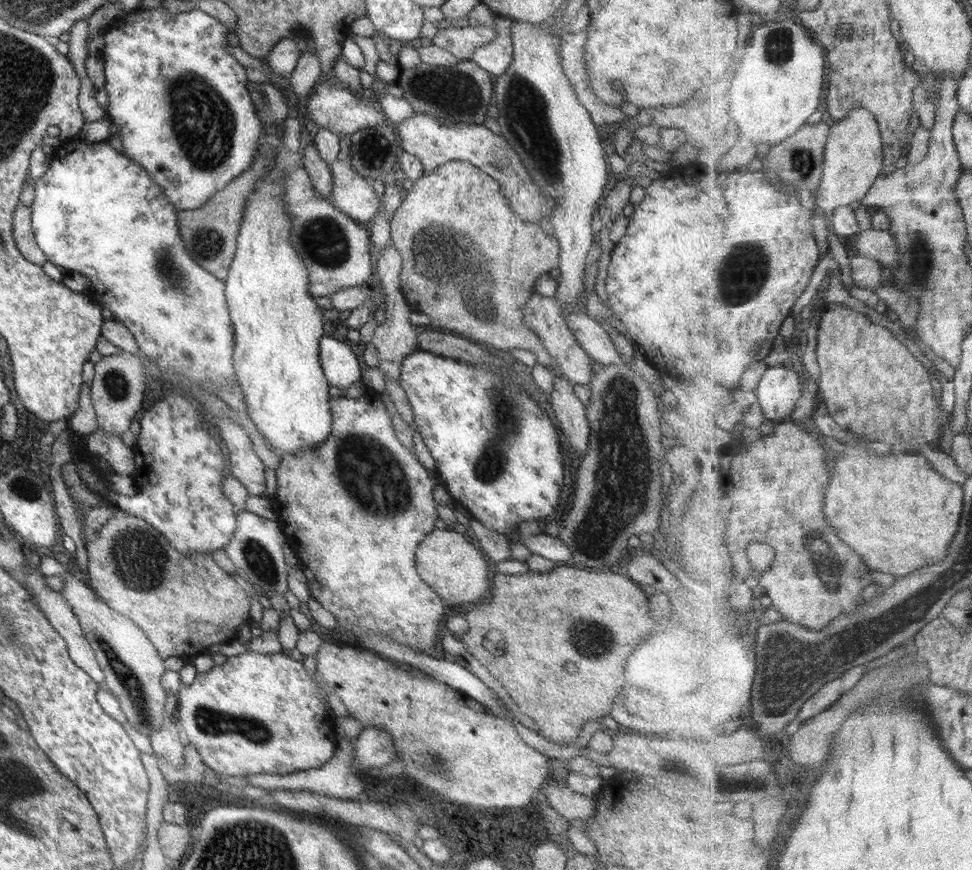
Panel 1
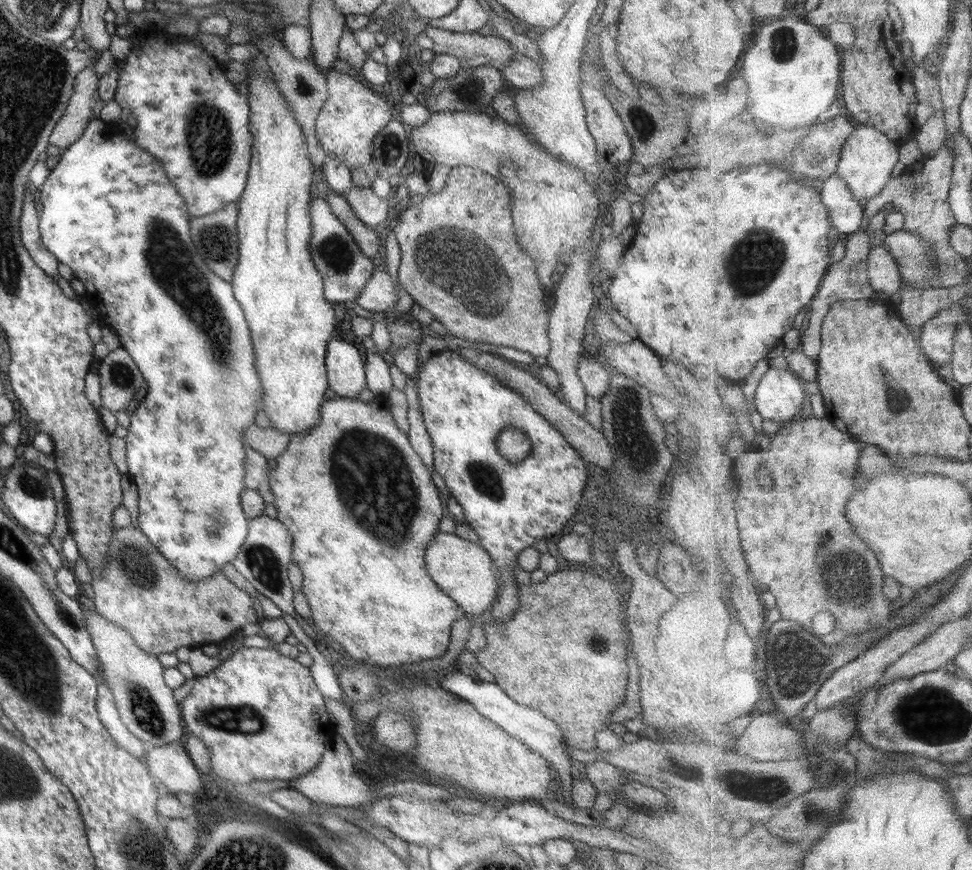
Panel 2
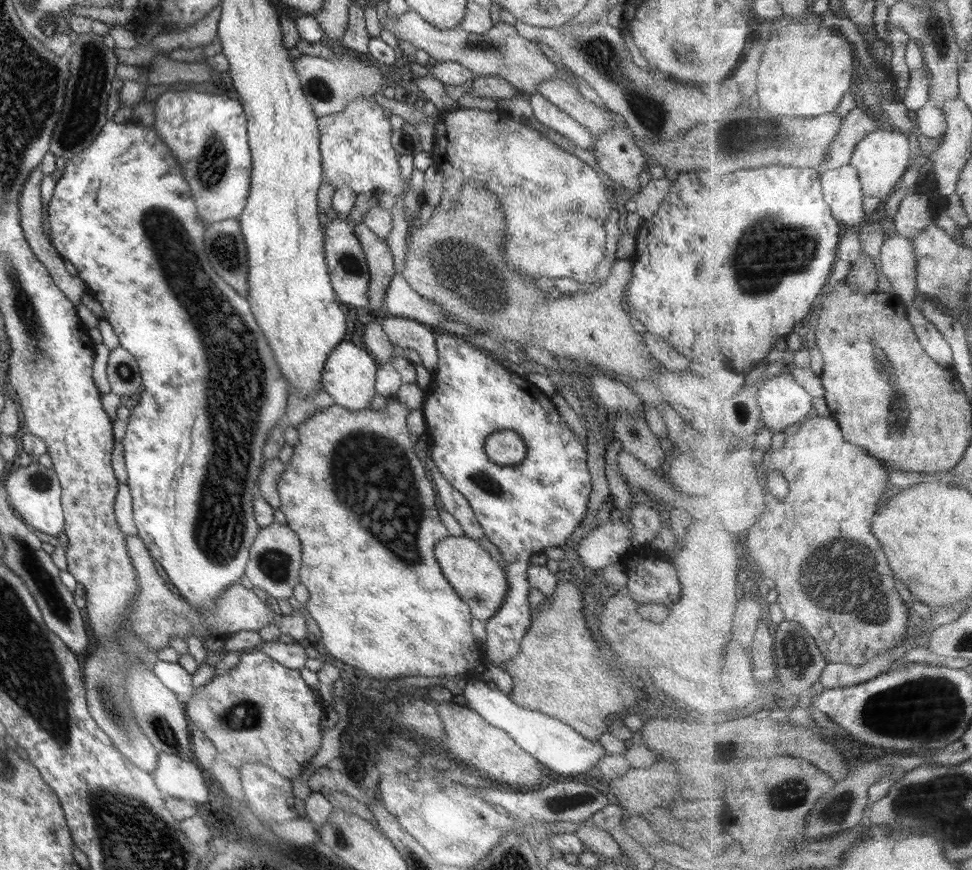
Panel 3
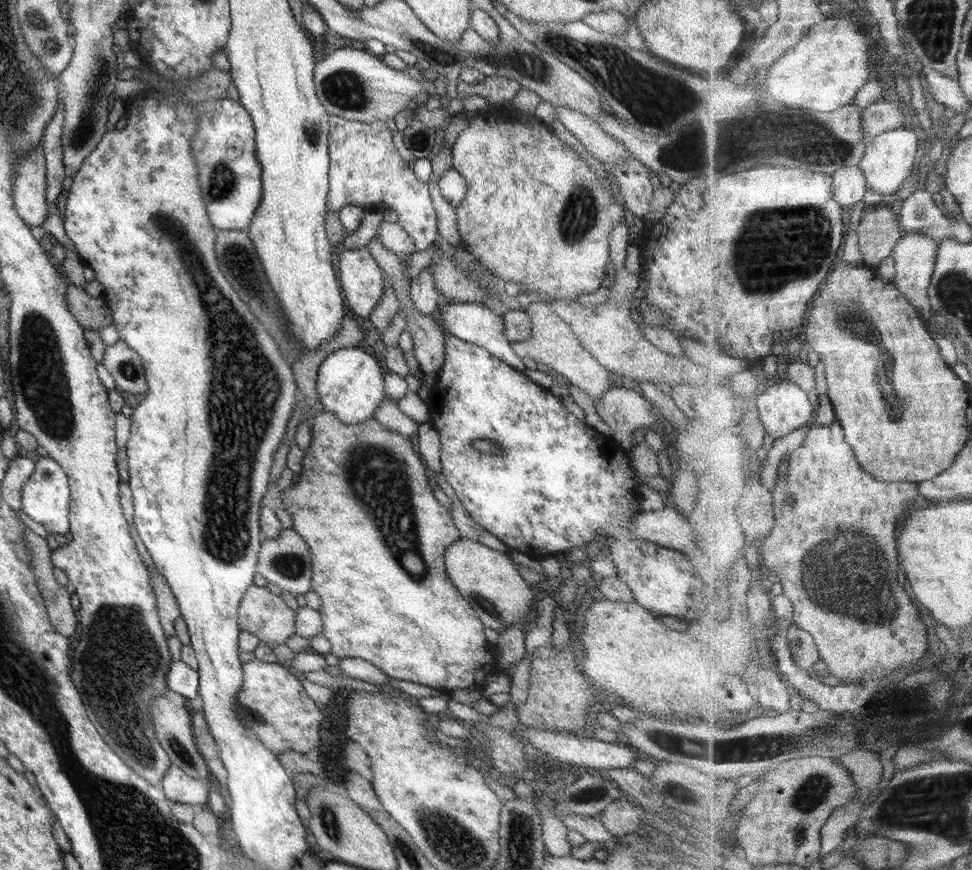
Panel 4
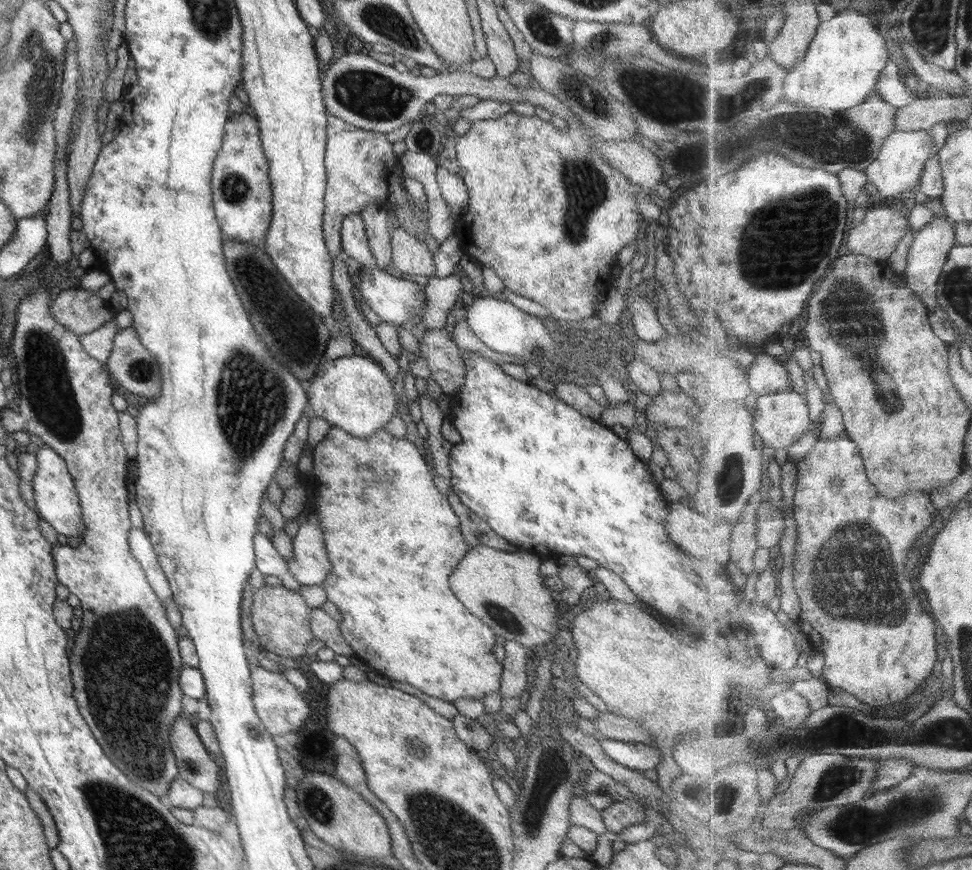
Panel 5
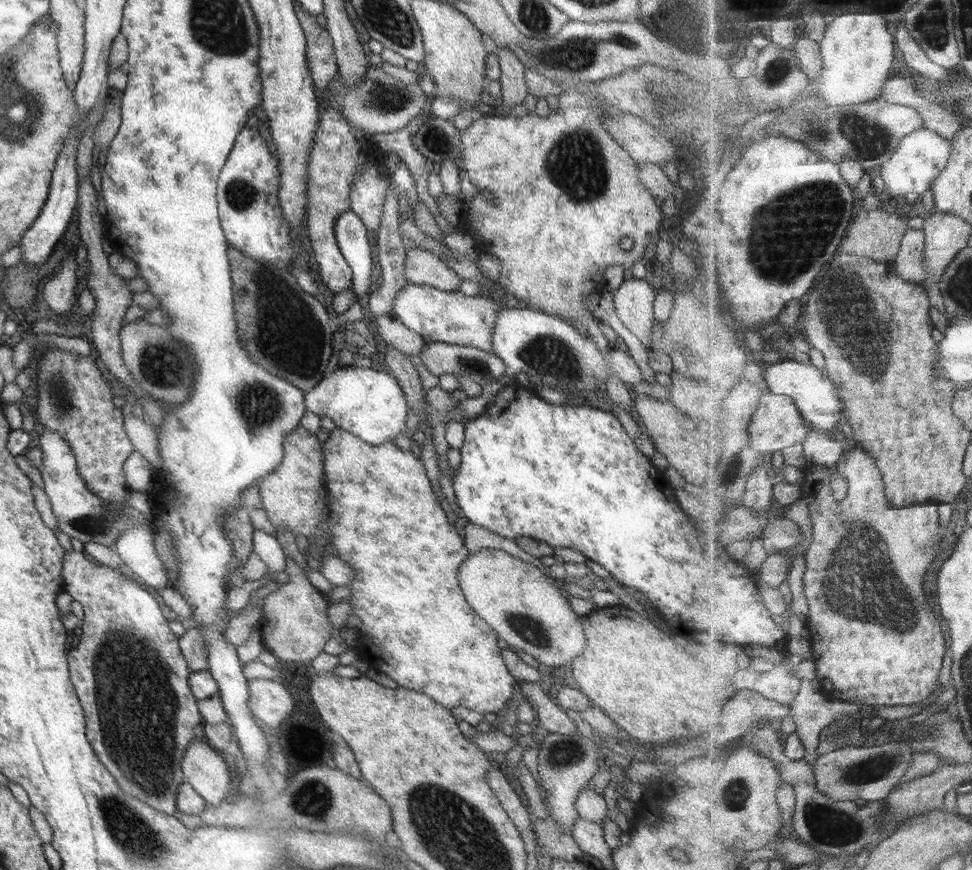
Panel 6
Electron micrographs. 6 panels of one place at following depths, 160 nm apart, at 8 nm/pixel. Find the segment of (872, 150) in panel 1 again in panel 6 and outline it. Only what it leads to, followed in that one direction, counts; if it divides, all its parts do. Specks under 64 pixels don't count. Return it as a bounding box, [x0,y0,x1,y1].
[878,128,952,200]

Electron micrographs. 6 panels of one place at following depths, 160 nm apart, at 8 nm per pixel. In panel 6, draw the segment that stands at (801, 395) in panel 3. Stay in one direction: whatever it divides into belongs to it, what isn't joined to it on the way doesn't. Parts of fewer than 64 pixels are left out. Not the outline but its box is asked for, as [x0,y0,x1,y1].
[748,392,812,453]

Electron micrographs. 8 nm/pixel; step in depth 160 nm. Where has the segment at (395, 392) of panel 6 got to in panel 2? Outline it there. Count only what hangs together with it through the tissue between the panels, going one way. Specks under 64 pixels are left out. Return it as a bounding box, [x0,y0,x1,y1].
[326,340,365,399]

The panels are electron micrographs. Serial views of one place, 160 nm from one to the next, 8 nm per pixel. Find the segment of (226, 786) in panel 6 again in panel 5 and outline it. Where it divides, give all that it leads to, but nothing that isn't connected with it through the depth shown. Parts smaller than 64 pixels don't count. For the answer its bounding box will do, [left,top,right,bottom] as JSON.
[169,715,219,794]

